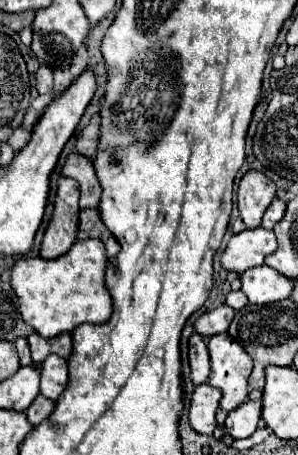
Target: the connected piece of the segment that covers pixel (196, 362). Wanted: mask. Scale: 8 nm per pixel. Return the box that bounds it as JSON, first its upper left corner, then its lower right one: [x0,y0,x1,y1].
[190,333,210,385]

